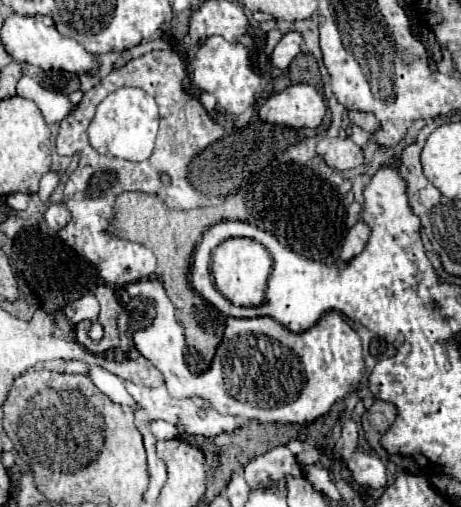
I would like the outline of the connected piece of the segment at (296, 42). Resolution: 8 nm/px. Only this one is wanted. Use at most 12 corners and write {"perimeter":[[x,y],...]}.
{"perimeter":[[288,32],[272,52],[272,64],[286,70],[302,52],[302,34]]}

